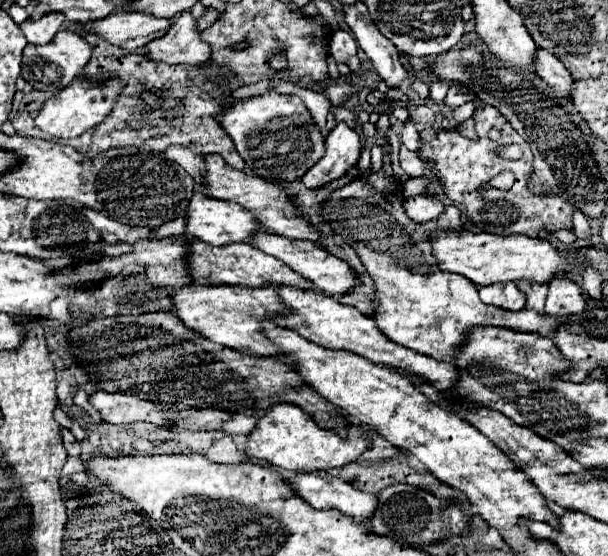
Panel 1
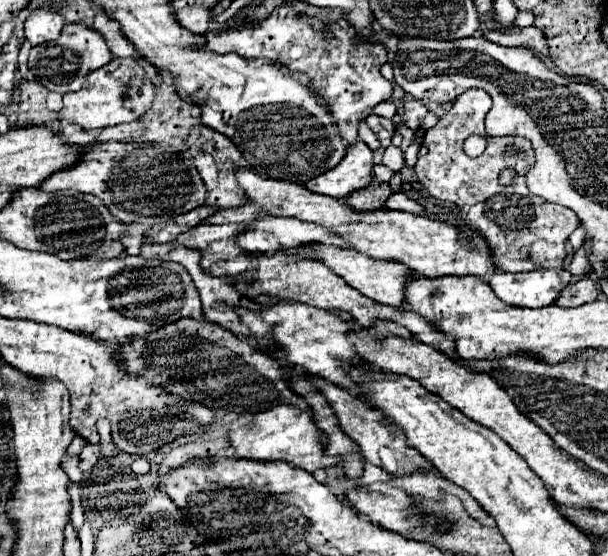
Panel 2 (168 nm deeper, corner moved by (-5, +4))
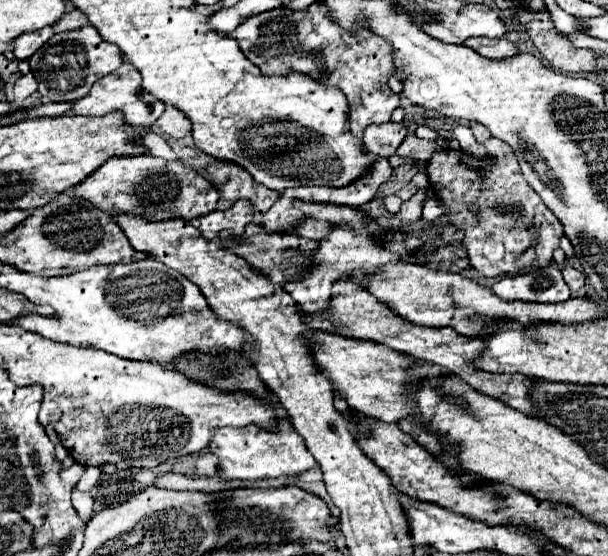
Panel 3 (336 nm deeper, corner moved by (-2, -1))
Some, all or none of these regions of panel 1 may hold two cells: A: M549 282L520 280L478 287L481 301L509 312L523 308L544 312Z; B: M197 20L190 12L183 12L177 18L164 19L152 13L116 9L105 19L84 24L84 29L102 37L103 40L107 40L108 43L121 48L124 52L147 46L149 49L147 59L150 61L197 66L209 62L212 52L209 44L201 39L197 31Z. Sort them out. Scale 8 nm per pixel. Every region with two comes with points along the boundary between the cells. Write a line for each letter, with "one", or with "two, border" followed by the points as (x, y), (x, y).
A: two, border (516, 282), (516, 286), (527, 297), (526, 307)
B: two, border (175, 18), (162, 36), (151, 40), (145, 45)

